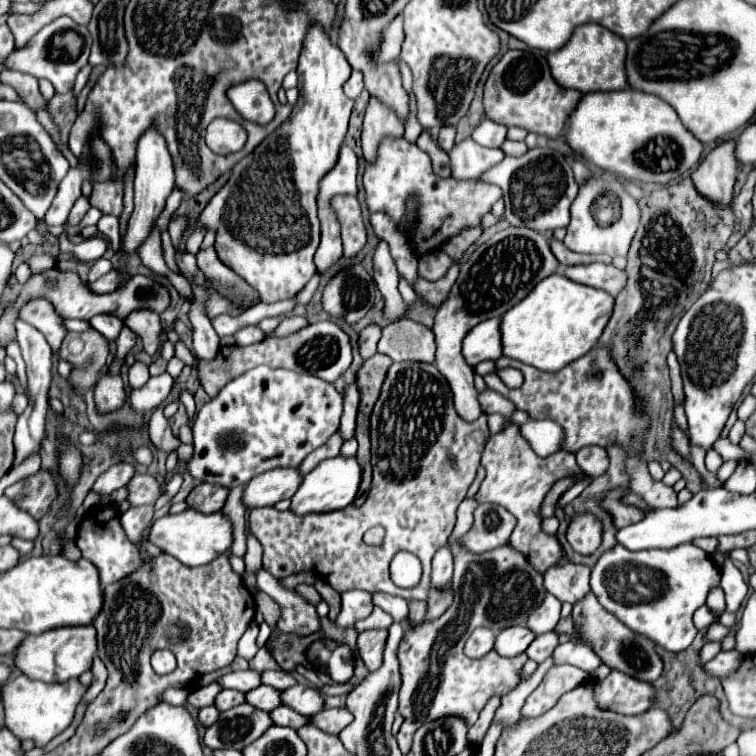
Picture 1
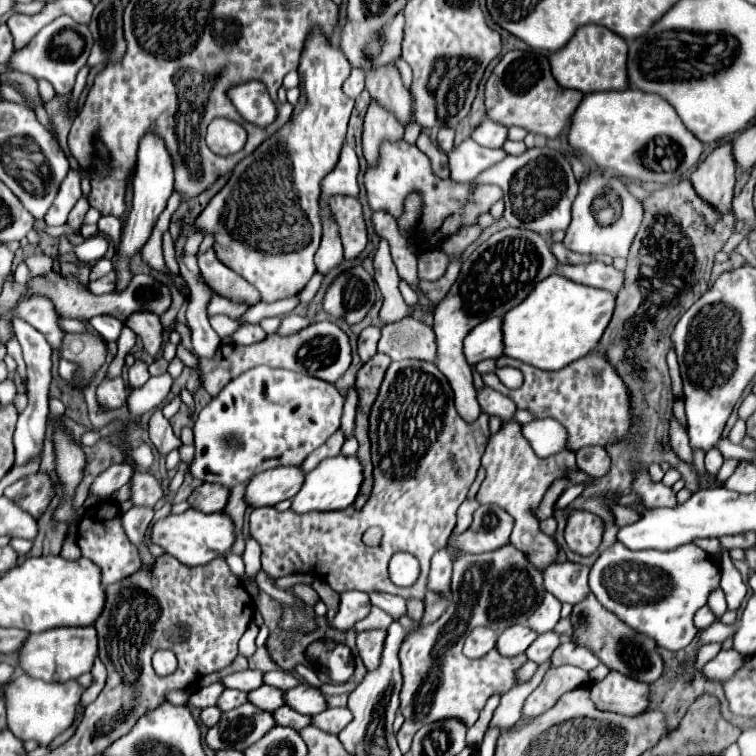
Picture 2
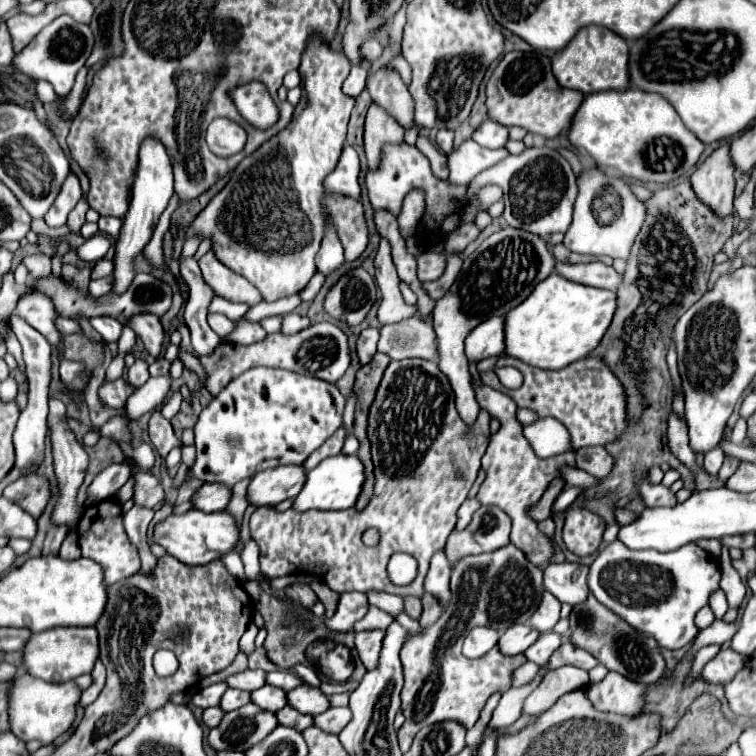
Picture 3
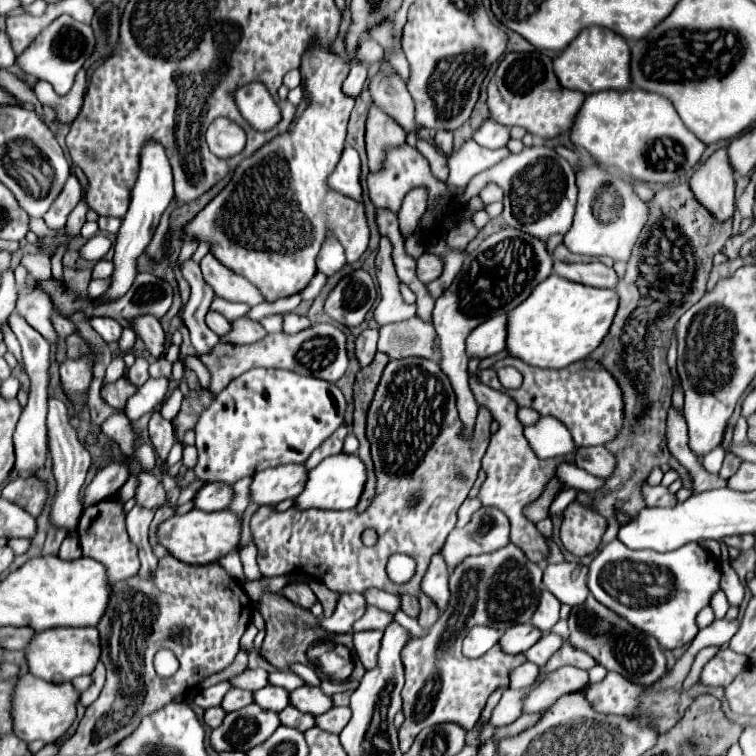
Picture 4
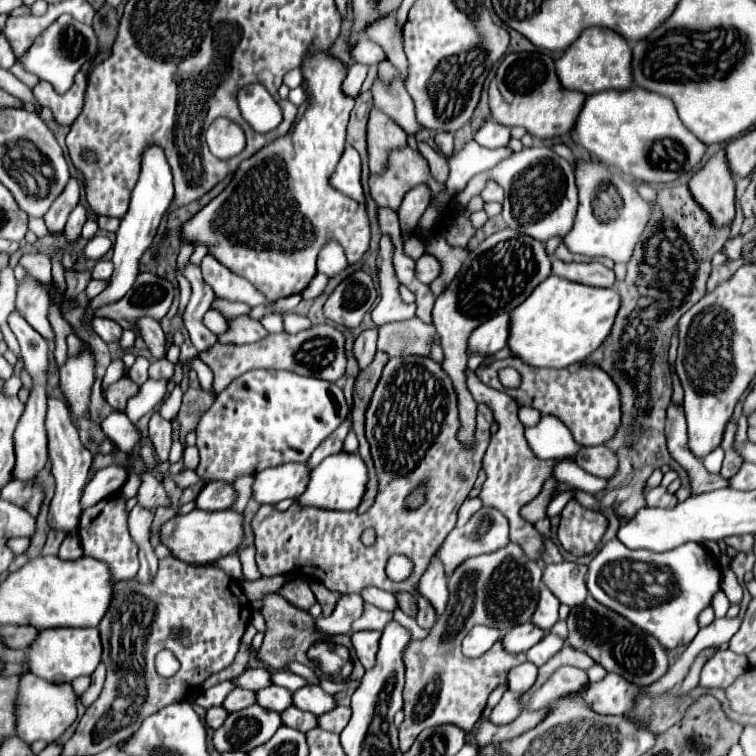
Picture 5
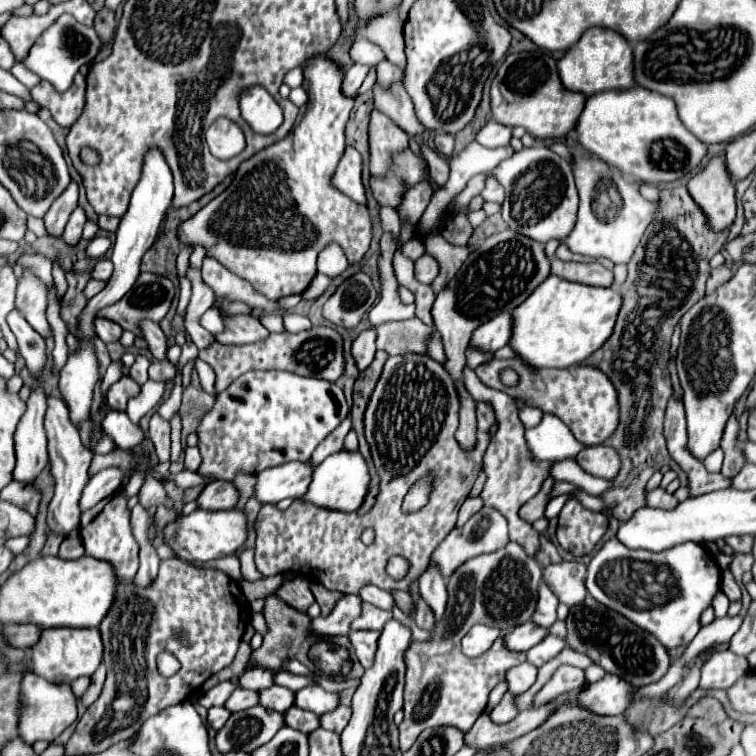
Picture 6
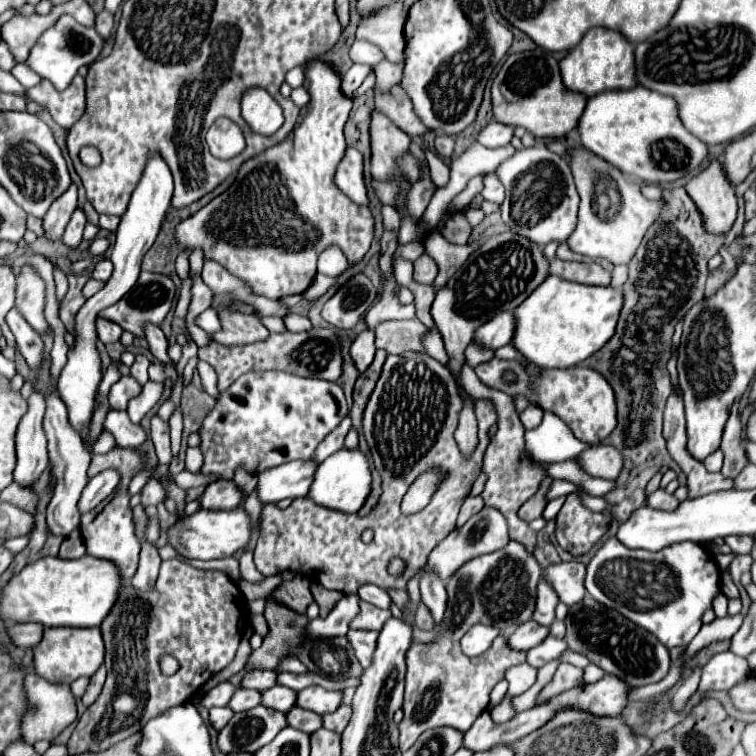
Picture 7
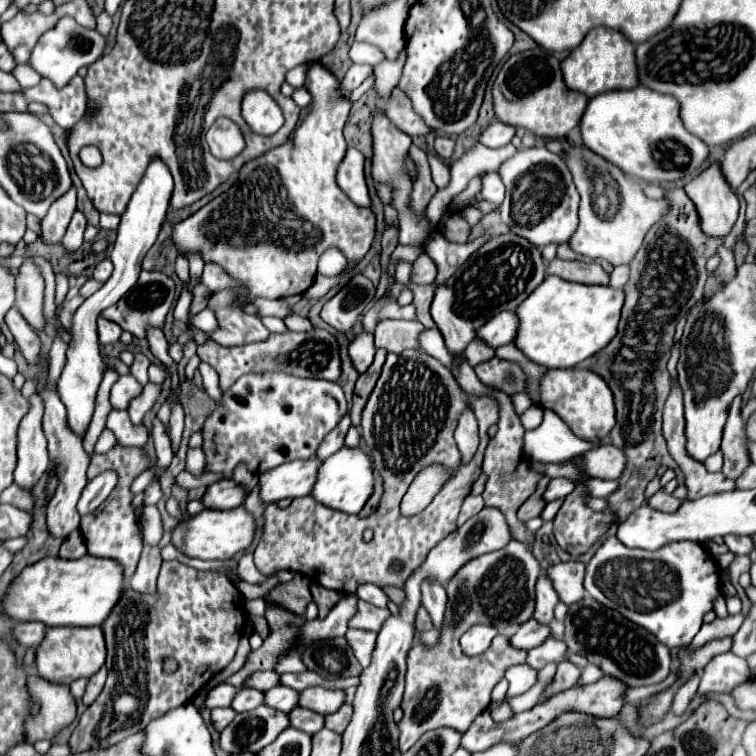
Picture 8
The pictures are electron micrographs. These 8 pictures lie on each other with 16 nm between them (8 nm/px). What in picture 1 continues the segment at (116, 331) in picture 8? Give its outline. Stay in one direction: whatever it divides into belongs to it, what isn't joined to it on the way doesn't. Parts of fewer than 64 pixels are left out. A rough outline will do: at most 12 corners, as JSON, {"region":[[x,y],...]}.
{"region":[[98,314],[90,320],[94,330],[116,340],[124,322],[114,314]]}

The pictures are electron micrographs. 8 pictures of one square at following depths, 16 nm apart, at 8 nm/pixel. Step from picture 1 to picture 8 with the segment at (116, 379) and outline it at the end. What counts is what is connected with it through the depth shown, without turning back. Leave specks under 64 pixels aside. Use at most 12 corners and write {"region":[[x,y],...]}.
{"region":[[132,374],[120,376],[110,390],[114,410],[126,410],[142,392]]}

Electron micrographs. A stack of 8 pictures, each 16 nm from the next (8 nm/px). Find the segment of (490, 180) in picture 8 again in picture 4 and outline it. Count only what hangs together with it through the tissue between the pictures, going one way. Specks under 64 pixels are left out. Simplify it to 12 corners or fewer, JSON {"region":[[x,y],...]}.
{"region":[[496,184],[484,186],[478,194],[484,206],[500,202],[502,188]]}

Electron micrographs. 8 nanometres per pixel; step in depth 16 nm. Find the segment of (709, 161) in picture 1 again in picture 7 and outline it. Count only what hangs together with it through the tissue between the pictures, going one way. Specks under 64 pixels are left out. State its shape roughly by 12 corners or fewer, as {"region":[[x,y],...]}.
{"region":[[722,158],[686,184],[708,232],[732,228],[738,202]]}

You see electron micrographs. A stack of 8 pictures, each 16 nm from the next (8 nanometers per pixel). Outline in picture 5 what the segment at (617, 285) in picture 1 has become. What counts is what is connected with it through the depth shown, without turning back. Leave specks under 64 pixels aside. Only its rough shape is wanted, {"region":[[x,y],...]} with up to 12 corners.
{"region":[[552,260],[552,272],[586,286],[614,288],[616,274],[600,262]]}

